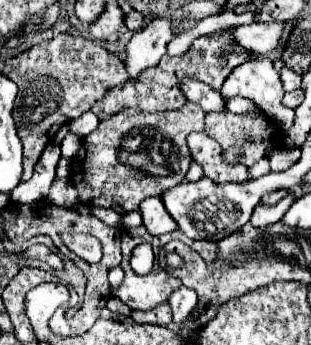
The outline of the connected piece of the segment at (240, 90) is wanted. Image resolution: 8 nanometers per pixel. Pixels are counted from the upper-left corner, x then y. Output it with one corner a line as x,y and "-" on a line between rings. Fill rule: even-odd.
254,58
254,60
248,60
244,62
242,66
234,68
230,72
230,76
224,80
222,88
220,88
220,94
222,98
234,98
234,96
242,96
242,98
248,98
252,102
256,102
272,120
279,124
277,125
284,131
290,129
294,123
295,112
293,109
288,110
282,106
282,96
284,96
284,88
282,88
282,80
280,80
280,74
276,72
274,64
268,60
268,58

